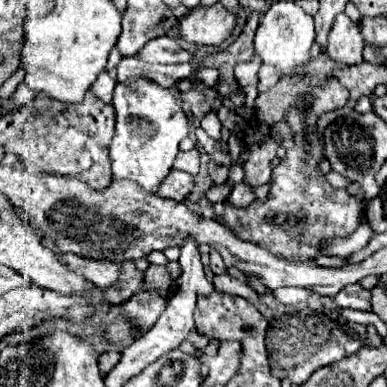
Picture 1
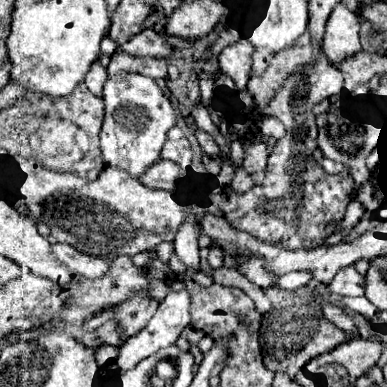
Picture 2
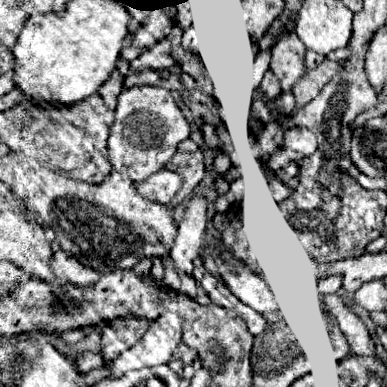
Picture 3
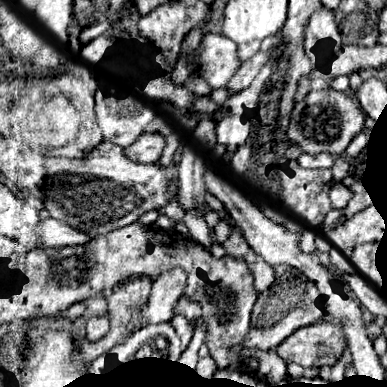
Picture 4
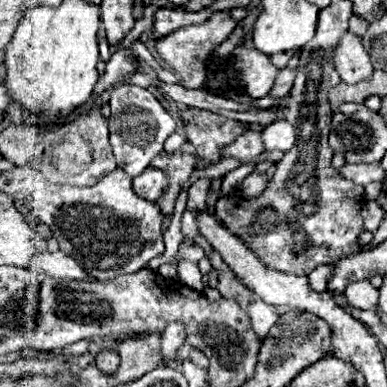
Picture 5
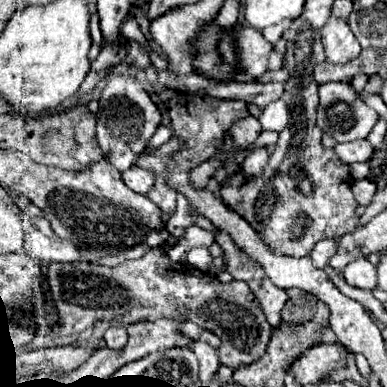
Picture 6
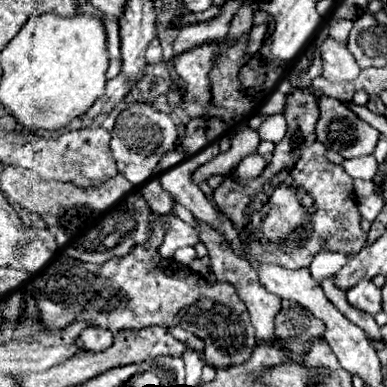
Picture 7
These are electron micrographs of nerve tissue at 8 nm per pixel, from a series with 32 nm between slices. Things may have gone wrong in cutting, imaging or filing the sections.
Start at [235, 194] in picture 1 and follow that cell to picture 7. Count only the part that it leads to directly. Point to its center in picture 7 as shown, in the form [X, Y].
[252, 166]

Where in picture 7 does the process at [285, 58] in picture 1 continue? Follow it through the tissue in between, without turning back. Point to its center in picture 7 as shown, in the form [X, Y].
[301, 28]

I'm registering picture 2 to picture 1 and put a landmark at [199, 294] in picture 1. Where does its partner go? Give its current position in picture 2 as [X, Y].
[195, 288]

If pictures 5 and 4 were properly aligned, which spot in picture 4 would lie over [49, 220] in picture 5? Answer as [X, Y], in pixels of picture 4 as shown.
[35, 190]

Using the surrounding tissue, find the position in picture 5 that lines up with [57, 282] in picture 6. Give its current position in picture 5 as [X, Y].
[52, 295]

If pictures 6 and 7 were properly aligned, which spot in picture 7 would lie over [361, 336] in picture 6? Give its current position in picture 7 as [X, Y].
[360, 359]

